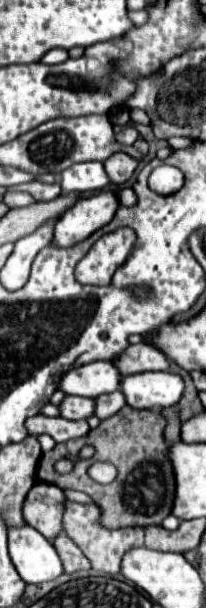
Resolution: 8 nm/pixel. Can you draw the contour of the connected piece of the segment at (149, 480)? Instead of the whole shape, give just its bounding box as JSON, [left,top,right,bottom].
[37,406,175,528]

